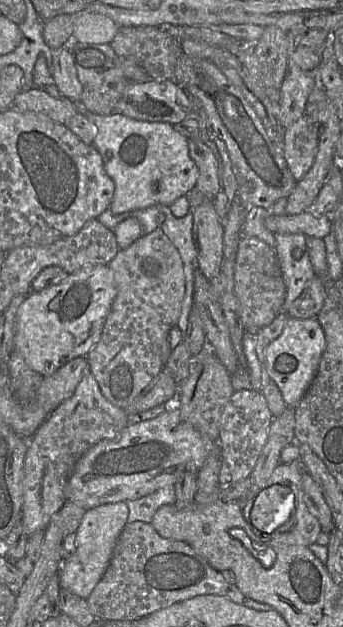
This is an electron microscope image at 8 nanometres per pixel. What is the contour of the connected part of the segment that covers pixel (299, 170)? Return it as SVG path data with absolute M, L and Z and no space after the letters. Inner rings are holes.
M307 113L283 129L283 156L296 181L301 180L314 163L318 140L317 124Z

